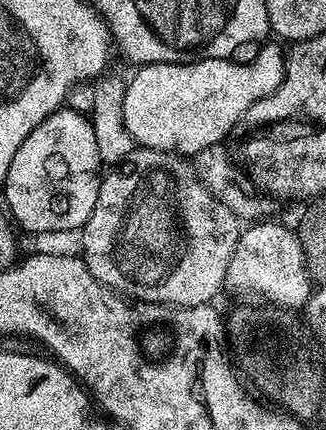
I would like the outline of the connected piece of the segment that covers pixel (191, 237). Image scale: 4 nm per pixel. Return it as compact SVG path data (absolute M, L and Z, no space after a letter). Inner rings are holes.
M133 147L131 152L99 181L93 214L81 229L81 255L93 278L105 286L148 304L173 304L192 308L211 304L214 296L228 283L227 271L239 241L241 221L211 192L195 173L190 159L152 148Z

